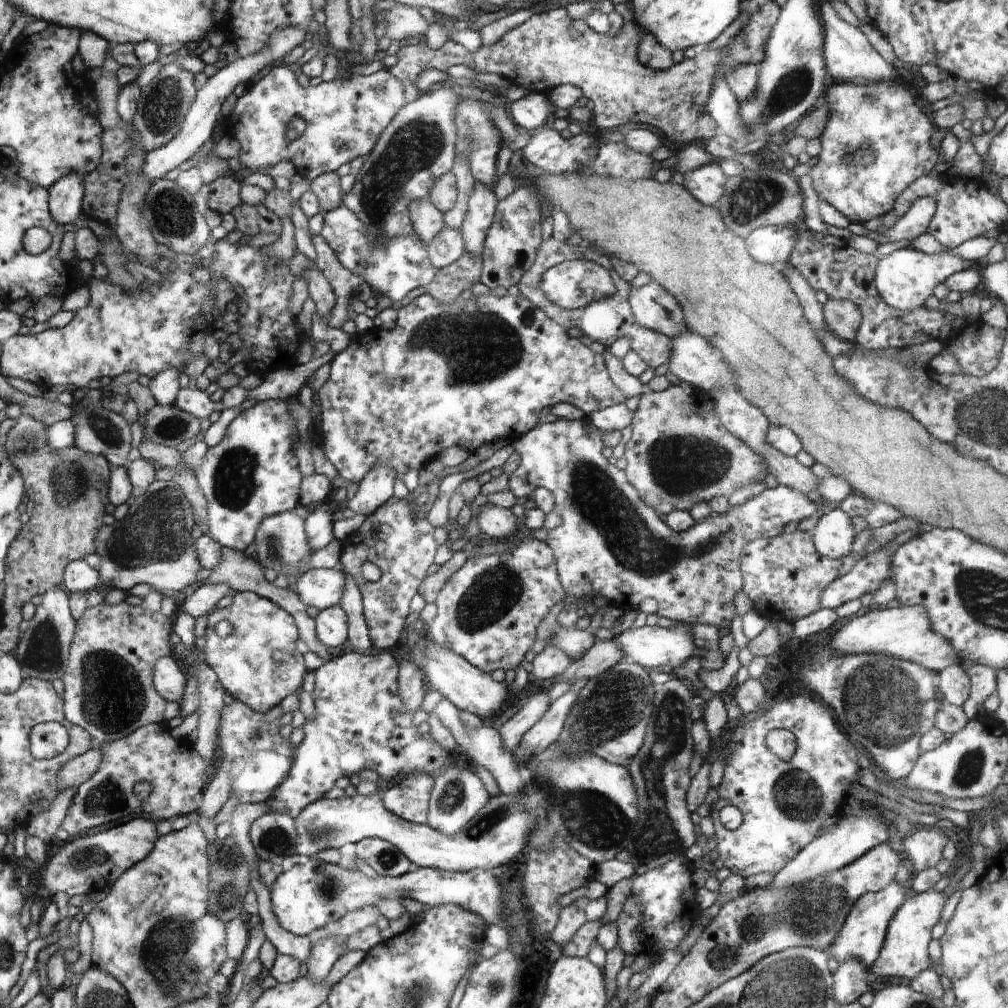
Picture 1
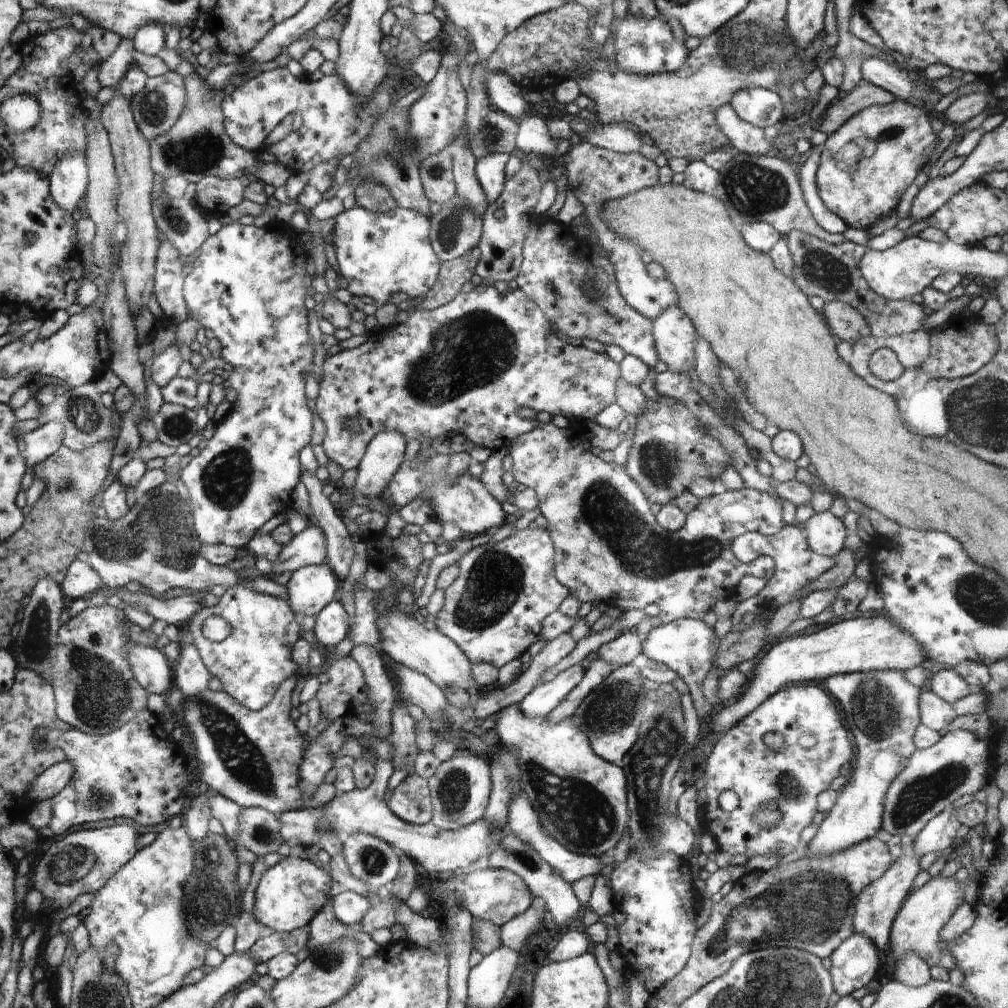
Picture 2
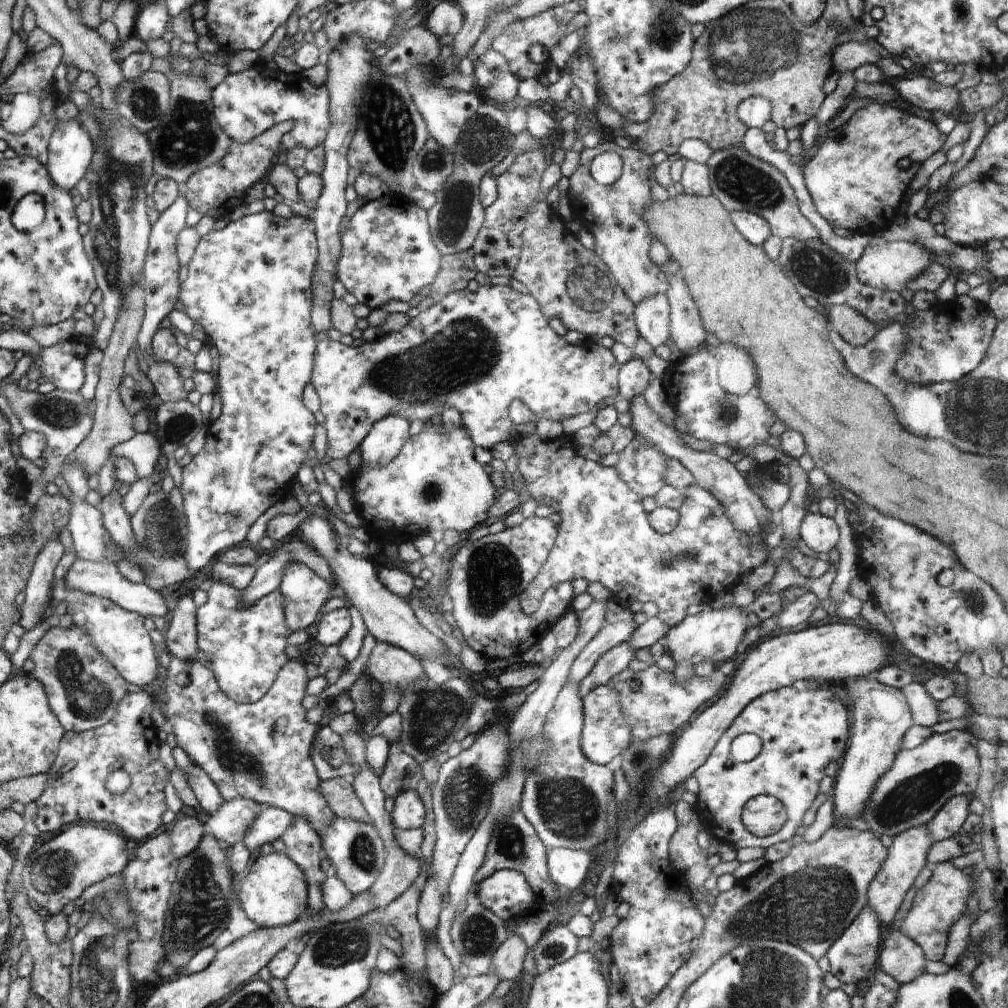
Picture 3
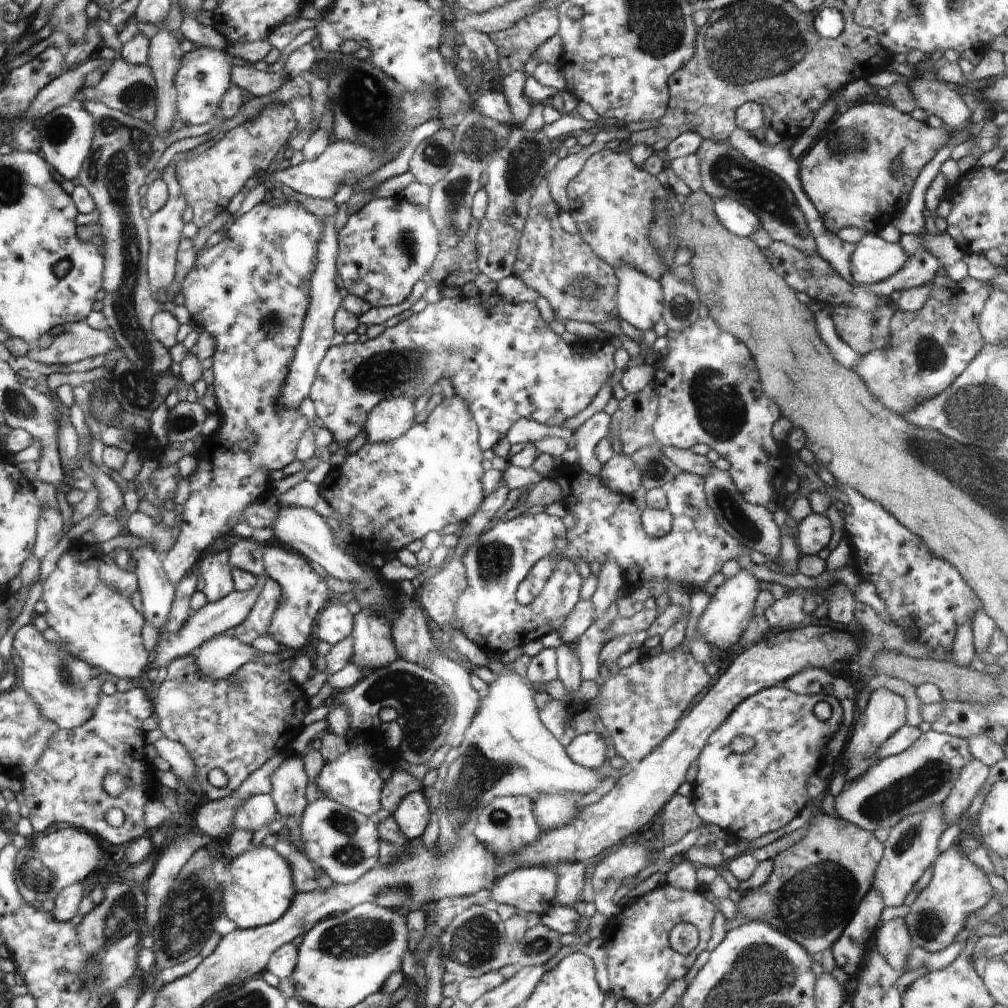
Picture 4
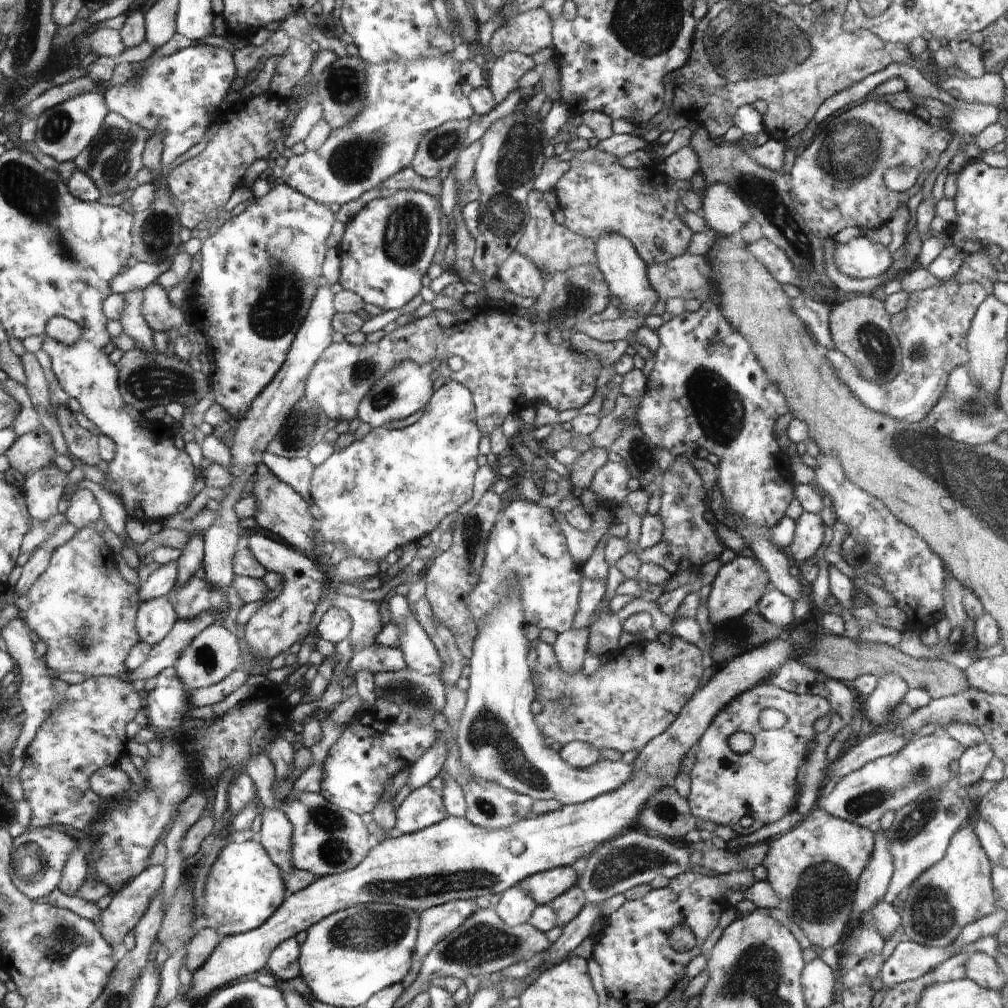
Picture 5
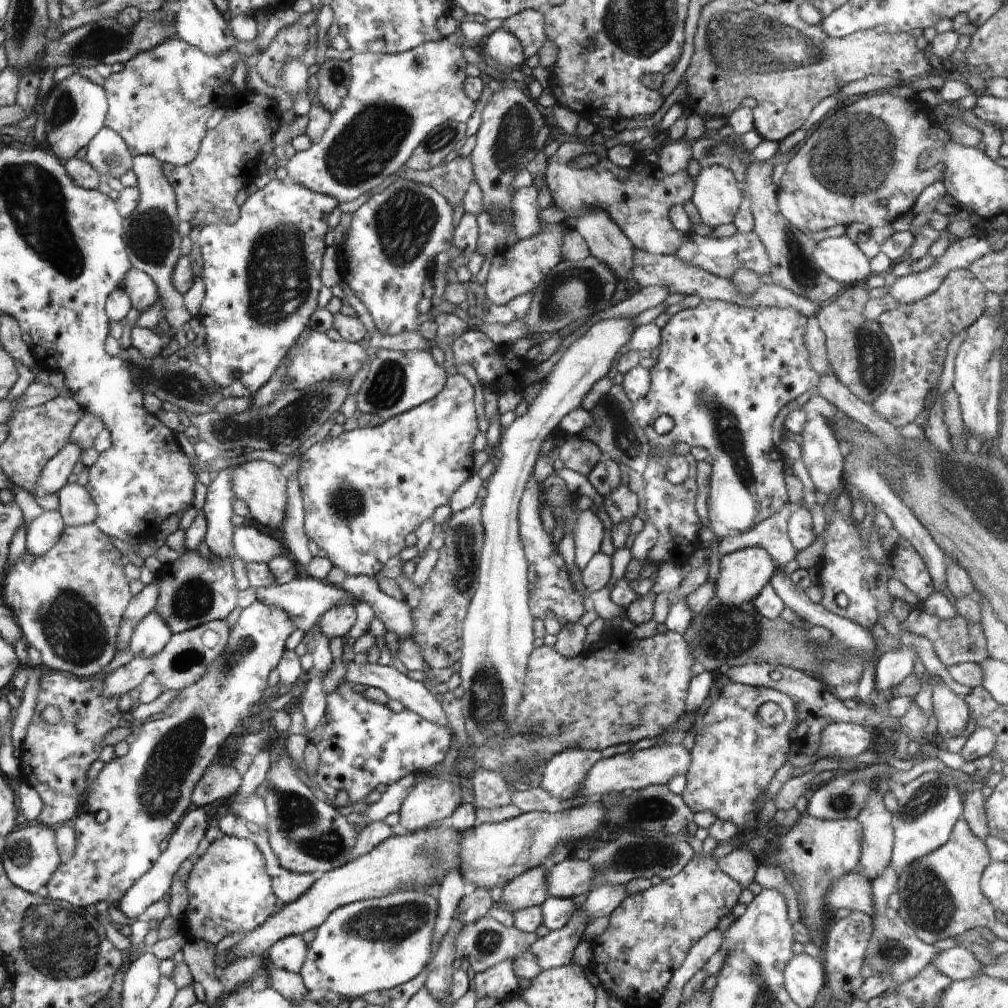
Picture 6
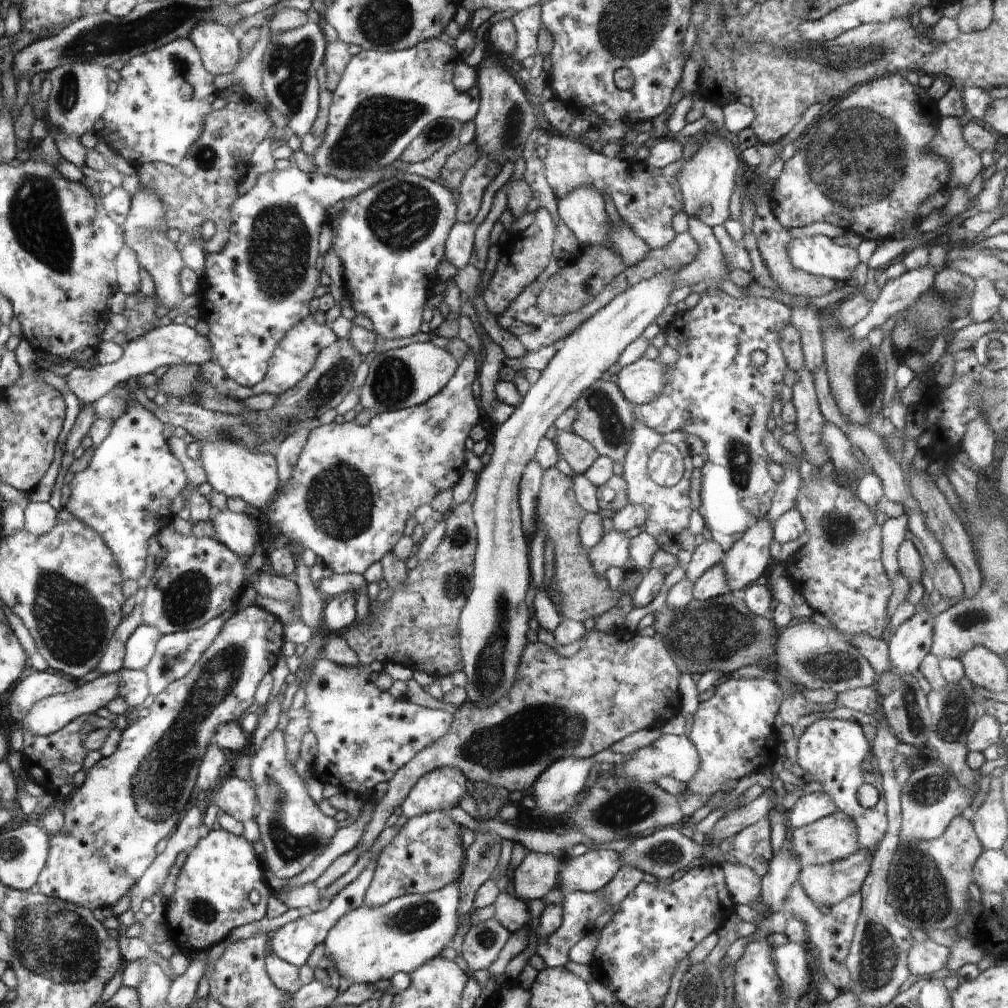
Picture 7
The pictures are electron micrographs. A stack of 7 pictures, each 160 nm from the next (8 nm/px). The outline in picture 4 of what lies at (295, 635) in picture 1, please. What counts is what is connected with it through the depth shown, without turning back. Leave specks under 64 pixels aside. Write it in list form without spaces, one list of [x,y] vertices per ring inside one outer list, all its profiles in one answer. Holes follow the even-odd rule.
[[[224,550],[216,554],[206,554],[195,567],[196,573],[204,578],[206,594],[210,602],[218,602],[236,591],[235,578],[231,565],[231,554]],[[269,578],[265,582],[264,588],[260,591],[250,614],[238,626],[234,627],[233,636],[242,644],[250,645],[258,636],[268,635],[274,611],[281,598],[282,589],[280,585]]]

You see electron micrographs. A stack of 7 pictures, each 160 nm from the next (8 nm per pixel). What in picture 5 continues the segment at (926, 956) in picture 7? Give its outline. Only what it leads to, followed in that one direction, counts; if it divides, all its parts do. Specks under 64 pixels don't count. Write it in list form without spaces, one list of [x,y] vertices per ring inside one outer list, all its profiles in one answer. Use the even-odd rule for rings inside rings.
[[[980,952],[972,954],[969,958],[966,978],[978,986],[997,991],[1002,990],[1002,987],[1007,983],[1005,974],[1000,970],[995,958]]]

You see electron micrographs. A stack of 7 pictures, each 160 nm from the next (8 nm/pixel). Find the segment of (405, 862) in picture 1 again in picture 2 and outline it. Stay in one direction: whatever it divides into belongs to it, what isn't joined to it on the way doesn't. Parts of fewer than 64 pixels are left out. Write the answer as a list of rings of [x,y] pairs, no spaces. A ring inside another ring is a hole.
[[[366,833],[344,838],[343,855],[351,875],[370,886],[370,896],[382,885],[391,883],[400,870],[397,851],[386,841]]]

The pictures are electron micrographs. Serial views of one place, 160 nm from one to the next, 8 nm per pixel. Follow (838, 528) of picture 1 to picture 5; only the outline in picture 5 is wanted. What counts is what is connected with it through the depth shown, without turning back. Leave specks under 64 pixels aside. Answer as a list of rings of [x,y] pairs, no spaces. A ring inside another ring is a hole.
[[[803,512],[795,521],[793,541],[787,552],[791,561],[801,564],[815,557],[824,542],[825,526],[820,514]]]

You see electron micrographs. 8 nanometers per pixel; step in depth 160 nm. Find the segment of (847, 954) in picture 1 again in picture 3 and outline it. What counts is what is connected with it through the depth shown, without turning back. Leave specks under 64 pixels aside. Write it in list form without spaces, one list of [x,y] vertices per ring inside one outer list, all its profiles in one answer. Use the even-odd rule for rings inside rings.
[[[926,826],[909,828],[893,838],[883,865],[867,888],[865,906],[874,911],[881,926],[892,927],[896,924],[894,914],[898,912],[906,892],[912,888],[916,876],[927,863],[926,855],[931,844]]]

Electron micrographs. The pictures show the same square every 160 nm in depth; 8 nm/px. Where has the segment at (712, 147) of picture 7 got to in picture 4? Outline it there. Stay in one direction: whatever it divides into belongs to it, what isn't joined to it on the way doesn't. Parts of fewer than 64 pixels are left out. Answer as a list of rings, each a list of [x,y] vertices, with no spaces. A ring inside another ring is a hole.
[[[732,197],[714,200],[714,208],[721,225],[735,235],[751,237],[762,227],[757,215]]]

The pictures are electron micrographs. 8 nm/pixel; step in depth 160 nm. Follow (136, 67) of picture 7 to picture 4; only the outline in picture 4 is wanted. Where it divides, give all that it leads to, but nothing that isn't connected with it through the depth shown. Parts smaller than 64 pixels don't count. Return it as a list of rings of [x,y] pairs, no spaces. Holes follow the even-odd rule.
[[[220,46],[216,49],[197,47],[184,54],[175,76],[178,120],[183,126],[205,123],[214,112],[218,112],[230,86],[230,64],[224,52],[220,52]],[[174,162],[164,169],[162,179],[166,181],[169,197],[166,204],[155,213],[152,213],[148,220],[147,231],[149,234],[149,253],[147,256],[146,272],[149,278],[150,288],[153,291],[164,292],[168,294],[170,284],[175,280],[175,264],[177,261],[177,252],[179,242],[182,239],[182,229],[185,225],[182,219],[182,212],[187,207],[184,195],[182,194],[177,176],[175,175]]]

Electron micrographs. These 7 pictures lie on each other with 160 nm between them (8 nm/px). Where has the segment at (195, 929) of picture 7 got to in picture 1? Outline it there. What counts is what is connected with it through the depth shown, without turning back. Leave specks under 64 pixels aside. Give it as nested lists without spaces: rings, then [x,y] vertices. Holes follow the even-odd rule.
[[[318,858],[310,859],[308,862],[296,864],[287,872],[281,873],[274,882],[271,892],[271,903],[274,914],[280,926],[292,934],[304,937],[312,937],[314,933],[332,925],[338,926],[339,920],[349,912],[360,910],[365,906],[375,905],[382,899],[404,899],[412,898],[424,904],[425,909],[452,903],[462,909],[481,916],[487,924],[498,920],[498,912],[502,908],[502,892],[496,882],[494,874],[490,871],[441,871],[430,867],[414,867],[408,873],[397,877],[378,875],[376,878],[364,875],[358,869],[343,868],[340,864],[327,863]]]

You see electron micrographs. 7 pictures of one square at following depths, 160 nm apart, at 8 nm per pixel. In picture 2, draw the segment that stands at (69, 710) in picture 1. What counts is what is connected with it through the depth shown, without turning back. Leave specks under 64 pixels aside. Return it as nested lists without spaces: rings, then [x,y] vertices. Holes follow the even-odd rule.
[[[91,606],[63,623],[58,631],[59,645],[56,662],[51,672],[51,685],[54,687],[56,701],[55,710],[65,723],[86,734],[107,735],[119,726],[135,720],[137,714],[147,709],[146,702],[150,694],[135,678],[129,651],[131,647],[154,646],[158,637],[151,629],[142,629],[132,623],[123,611],[122,606]]]

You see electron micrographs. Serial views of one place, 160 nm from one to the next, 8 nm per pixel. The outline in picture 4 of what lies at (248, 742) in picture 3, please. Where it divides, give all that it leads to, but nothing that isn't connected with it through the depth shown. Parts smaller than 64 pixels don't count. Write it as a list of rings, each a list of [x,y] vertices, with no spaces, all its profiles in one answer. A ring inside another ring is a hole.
[[[192,653],[179,656],[167,664],[168,674],[158,688],[158,695],[155,698],[158,726],[164,737],[179,742],[189,750],[195,768],[198,769],[197,777],[205,790],[205,796],[210,801],[223,799],[234,793],[236,789],[242,788],[247,776],[268,762],[268,759],[281,753],[286,754],[285,760],[292,757],[290,744],[302,732],[308,711],[307,695],[301,685],[290,677],[293,661],[293,658],[290,658],[269,665],[260,661],[248,661],[233,674],[232,678],[220,680],[212,680],[203,675]],[[214,768],[220,768],[228,776],[225,787],[214,787],[208,781],[208,772]]]

